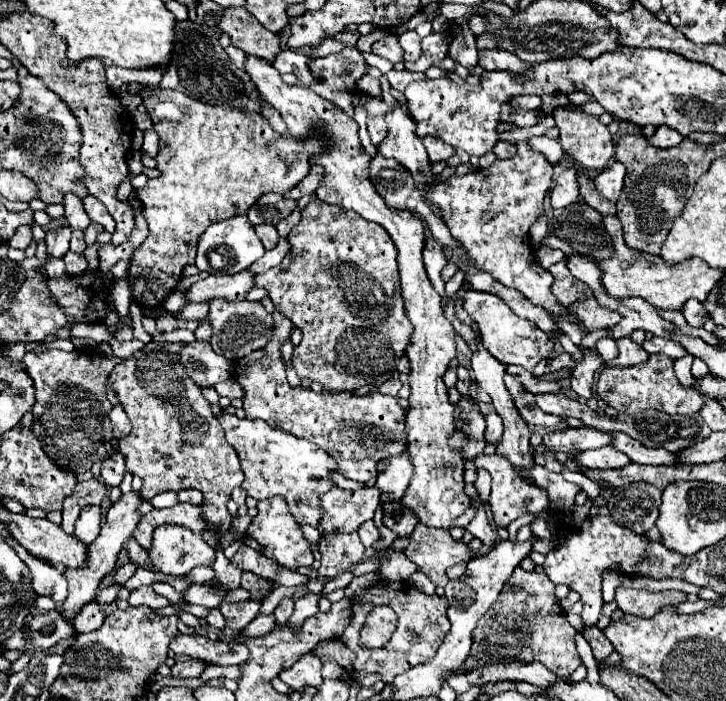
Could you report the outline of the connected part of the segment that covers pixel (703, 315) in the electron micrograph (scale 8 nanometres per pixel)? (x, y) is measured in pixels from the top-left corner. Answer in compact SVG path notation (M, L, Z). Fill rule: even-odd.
M688 299L688 301L684 303L682 315L686 317L686 321L688 321L692 327L702 327L702 325L710 319L706 307L704 307L700 301L696 301L696 299Z

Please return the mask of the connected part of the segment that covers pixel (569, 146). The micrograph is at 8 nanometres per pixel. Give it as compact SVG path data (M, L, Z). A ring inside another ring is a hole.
M576 107L554 109L554 119L560 129L558 141L564 153L574 157L588 171L602 171L608 167L614 157L614 143L606 125Z

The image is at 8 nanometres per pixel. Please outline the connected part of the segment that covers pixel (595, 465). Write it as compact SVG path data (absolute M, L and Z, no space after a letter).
M612 445L594 449L594 451L584 451L582 455L574 457L574 459L578 465L592 467L592 469L620 469L620 467L626 467L632 463L630 457L626 457L622 451L618 451Z

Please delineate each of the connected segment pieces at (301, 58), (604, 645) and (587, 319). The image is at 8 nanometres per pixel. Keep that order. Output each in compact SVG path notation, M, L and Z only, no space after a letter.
M282 49L276 59L274 59L274 67L280 71L280 73L296 73L298 77L298 83L304 85L304 87L310 87L312 83L312 73L308 69L308 63L310 59L300 53L300 51L292 51L292 49Z
M594 625L594 627L584 627L584 635L586 635L586 639L590 641L592 653L594 653L596 659L602 661L602 659L606 659L606 657L614 651L614 645L606 639L604 631L598 629L596 625Z
M594 297L572 303L568 307L568 311L576 319L582 319L582 327L586 327L588 333L598 331L598 329L608 329L620 321L620 315L616 311L610 311L610 309L598 305L598 301Z

